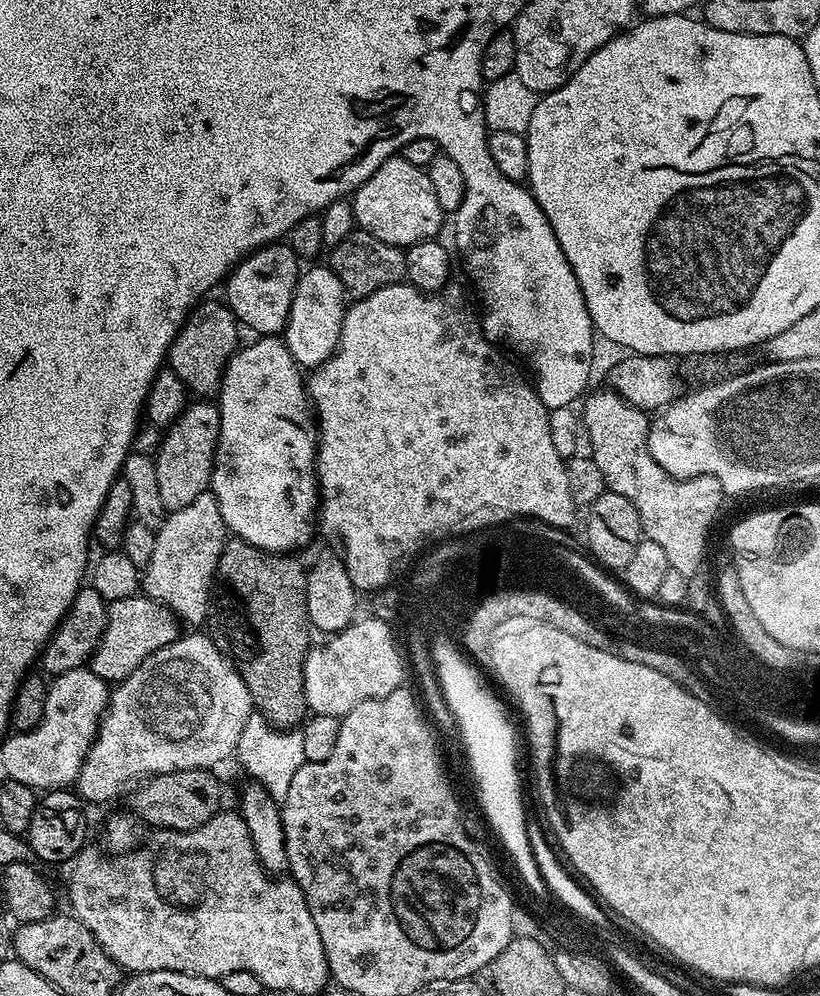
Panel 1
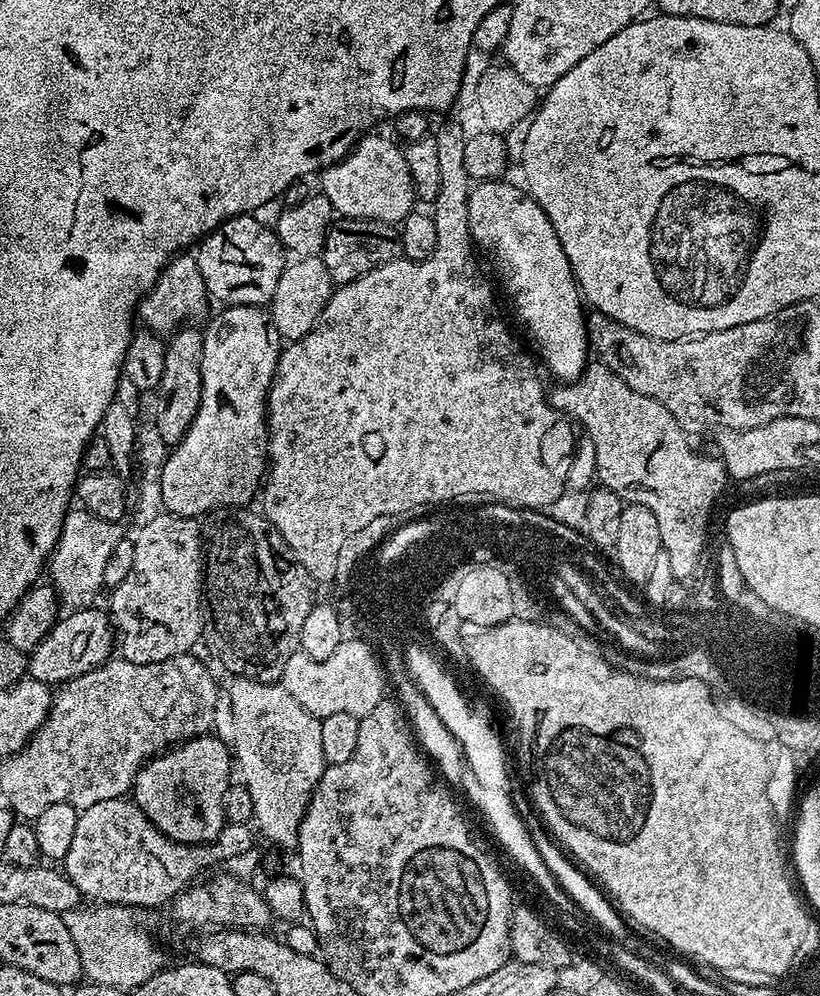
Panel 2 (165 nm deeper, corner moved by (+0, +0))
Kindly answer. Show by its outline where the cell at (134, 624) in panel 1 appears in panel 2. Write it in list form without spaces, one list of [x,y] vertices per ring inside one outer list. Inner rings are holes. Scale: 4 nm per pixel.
[[[99,606],[78,608],[61,615],[57,619],[54,627],[48,631],[38,642],[38,646],[27,657],[27,675],[33,680],[42,682],[49,686],[59,686],[68,680],[78,678],[86,674],[92,668],[97,668],[100,664],[107,664],[114,652],[114,625],[112,617],[107,611],[104,612]]]

